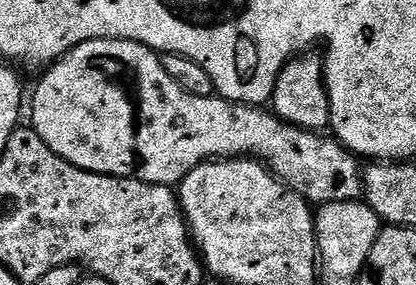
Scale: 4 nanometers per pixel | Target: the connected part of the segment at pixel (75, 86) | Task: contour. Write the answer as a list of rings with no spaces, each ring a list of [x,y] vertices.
[[[120,38],[82,42],[64,58],[46,67],[41,77],[43,79],[35,86],[35,95],[29,98],[30,125],[47,147],[71,166],[94,174],[107,174],[110,178],[135,178],[155,186],[174,187],[197,166],[212,160],[246,156],[266,164],[287,189],[316,207],[334,202],[357,202],[364,197],[360,159],[334,137],[300,130],[280,121],[267,108],[229,102],[222,96],[193,96],[165,72],[162,57],[139,42]]]

